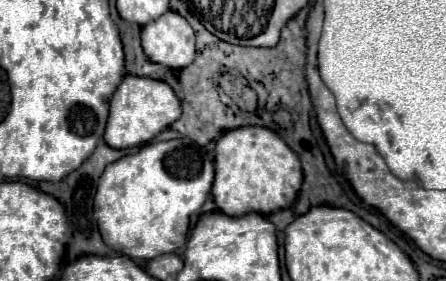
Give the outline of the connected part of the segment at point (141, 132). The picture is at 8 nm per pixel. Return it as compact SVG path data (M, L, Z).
M126 75L112 97L104 141L112 149L130 149L144 145L152 141L160 131L168 129L180 115L182 115L180 101L168 83L148 77Z

